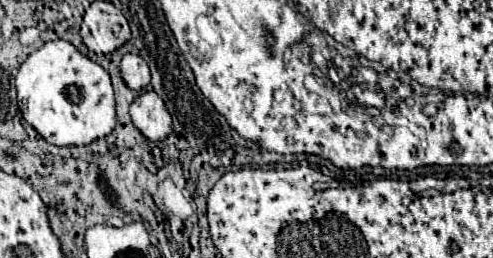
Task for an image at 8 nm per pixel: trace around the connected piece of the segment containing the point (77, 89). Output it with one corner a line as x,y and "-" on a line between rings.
56,39
28,55
16,75
22,117
52,145
90,145
114,131
114,91
108,71
84,57
72,43

